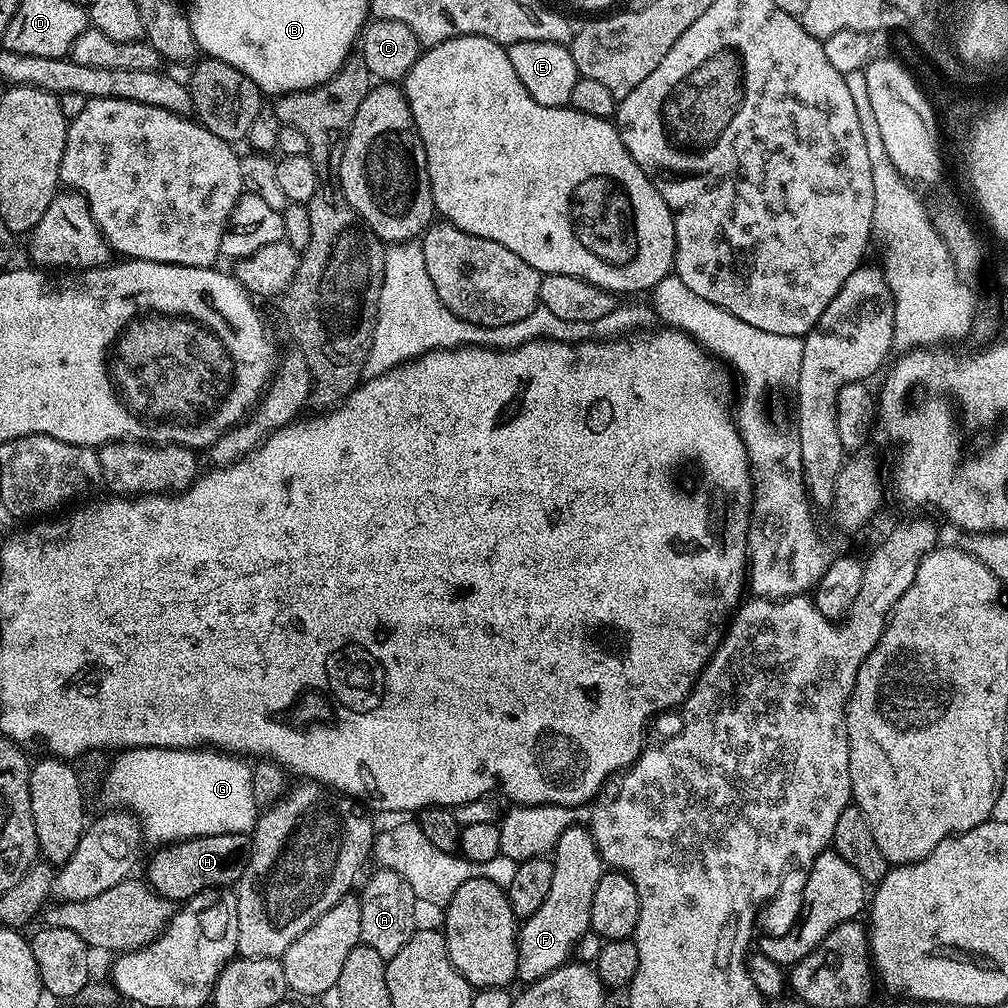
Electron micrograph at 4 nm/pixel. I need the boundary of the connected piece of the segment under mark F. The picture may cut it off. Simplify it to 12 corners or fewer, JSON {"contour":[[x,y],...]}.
{"contour":[[587,827],[566,830],[542,906],[519,925],[519,983],[569,963],[589,935],[606,865]]}

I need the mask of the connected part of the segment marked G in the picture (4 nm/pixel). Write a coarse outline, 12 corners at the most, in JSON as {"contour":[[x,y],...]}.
{"contour":[[129,748],[104,796],[143,839],[248,834],[239,755]]}

